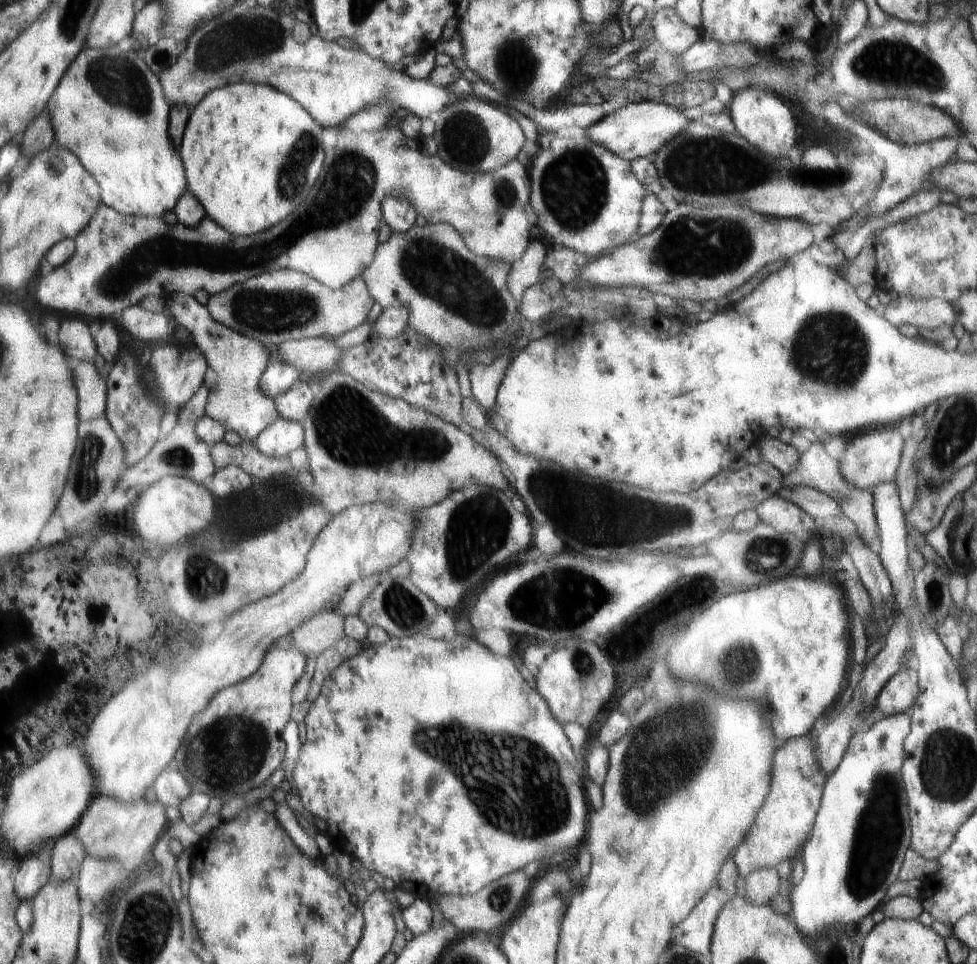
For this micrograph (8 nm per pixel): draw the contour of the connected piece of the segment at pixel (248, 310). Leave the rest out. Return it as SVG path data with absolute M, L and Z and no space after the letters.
M278 269L252 277L225 293L211 296L209 304L214 318L235 328L240 334L259 340L264 346L284 344L290 339L327 337L333 339L364 323L373 297L361 277L348 286L332 290L306 273L292 269Z

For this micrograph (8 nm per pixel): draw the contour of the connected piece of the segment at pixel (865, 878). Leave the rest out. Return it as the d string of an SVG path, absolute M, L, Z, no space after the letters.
M907 713L897 714L891 717L880 718L874 726L866 733L854 732L852 738L849 740L846 752L843 759L837 766L834 773L831 773L825 782L824 794L821 797L821 806L817 814L815 825L813 826L813 834L810 840L806 843L805 849L800 855L800 859L804 862L804 875L802 880L795 886L792 886L791 895L791 912L790 916L794 917L794 922L798 925L798 930L802 931L804 937L814 943L815 940L823 934L823 930L830 925L853 924L858 926L858 920L862 920L864 916L868 916L884 898L886 892L889 892L892 882L898 878L900 866L904 862L904 854L911 846L911 824L908 812L908 805L906 802L906 793L903 785L903 778L901 775L901 768L906 758L906 751L904 750L904 739L912 732L912 719Z

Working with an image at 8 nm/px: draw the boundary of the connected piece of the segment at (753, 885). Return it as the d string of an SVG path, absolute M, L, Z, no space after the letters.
M759 868L746 878L745 897L753 904L770 905L779 894L780 878L776 869Z

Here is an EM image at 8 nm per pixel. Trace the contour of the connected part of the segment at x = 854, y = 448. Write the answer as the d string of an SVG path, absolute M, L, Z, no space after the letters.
M884 428L882 432L878 432L878 430L866 432L862 436L856 436L854 440L849 440L848 444L844 457L840 460L841 471L846 480L859 489L869 491L878 483L894 482L905 445L904 437L896 428L892 428L892 430Z

